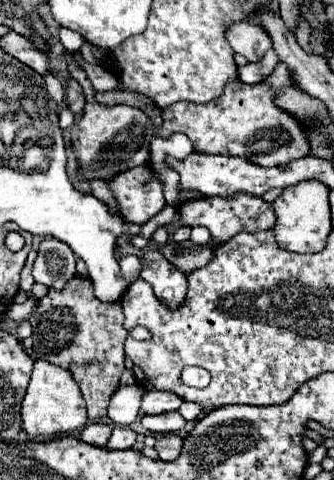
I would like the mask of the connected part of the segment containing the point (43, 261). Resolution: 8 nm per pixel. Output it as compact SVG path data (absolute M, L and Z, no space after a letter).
M50 237L44 239L40 243L32 275L36 283L46 285L48 289L62 291L70 281L70 277L76 275L74 251L58 239L50 239Z

